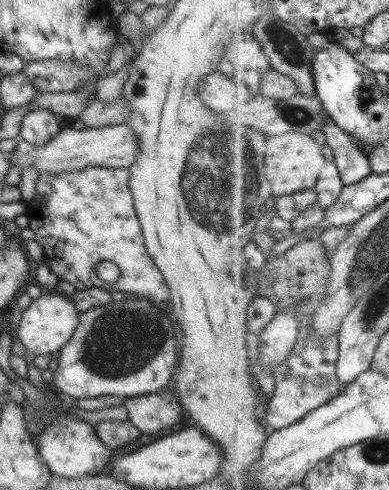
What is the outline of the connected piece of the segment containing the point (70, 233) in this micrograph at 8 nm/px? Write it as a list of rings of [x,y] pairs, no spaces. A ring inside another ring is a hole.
[[[101,166],[59,175],[39,173],[35,195],[25,203],[27,227],[33,232],[33,240],[41,245],[45,262],[58,281],[69,283],[75,290],[99,288],[165,302],[170,293],[160,270],[147,255],[127,178],[129,169]],[[102,261],[117,265],[121,273],[116,282],[103,282],[97,277],[95,265]]]

